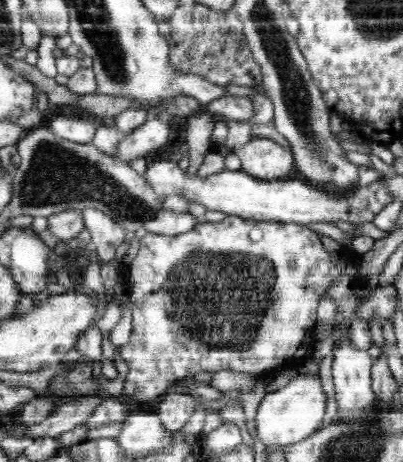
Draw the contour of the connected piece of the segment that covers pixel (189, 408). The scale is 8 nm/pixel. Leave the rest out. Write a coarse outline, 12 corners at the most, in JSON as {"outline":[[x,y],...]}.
{"outline":[[168,392],[157,414],[174,432],[186,426],[199,402]]}

